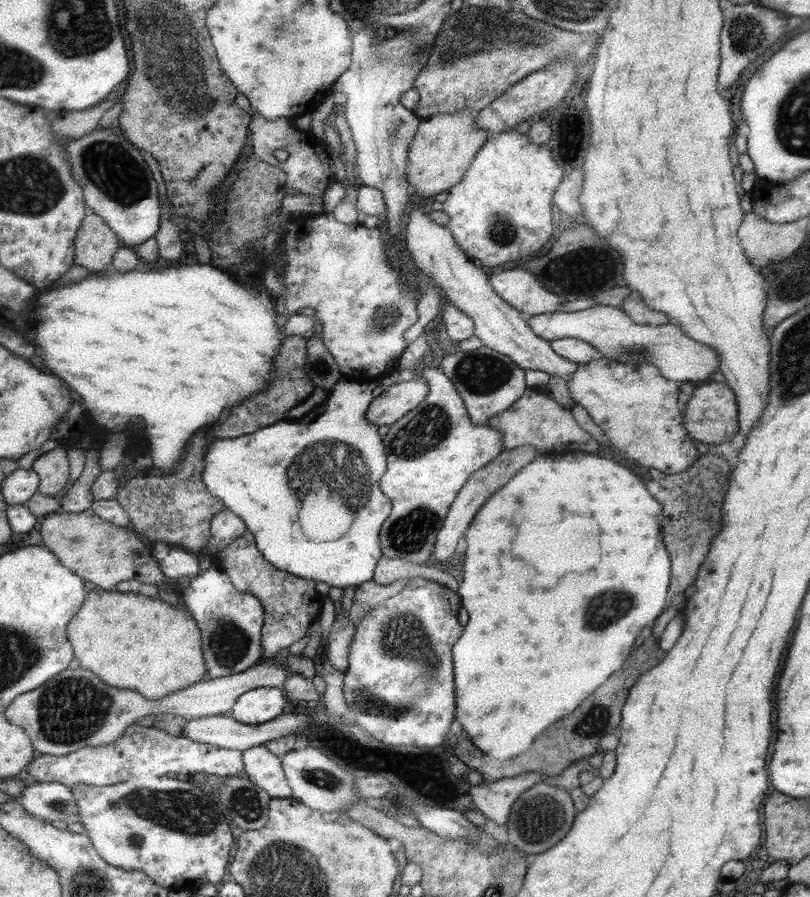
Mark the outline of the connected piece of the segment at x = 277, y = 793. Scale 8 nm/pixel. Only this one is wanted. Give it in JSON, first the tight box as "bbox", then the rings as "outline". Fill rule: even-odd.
{"bbox":[244,745,292,798],"outline":[[[262,745],[244,751],[244,776],[273,798],[290,798],[292,789],[285,777],[281,760]]]}

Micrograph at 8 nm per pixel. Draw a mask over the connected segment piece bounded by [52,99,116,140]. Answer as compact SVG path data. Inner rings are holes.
M112 99L100 103L98 106L83 111L67 111L66 118L57 118L52 122L54 132L63 140L85 138L90 132L101 127L102 119L111 108L116 106Z

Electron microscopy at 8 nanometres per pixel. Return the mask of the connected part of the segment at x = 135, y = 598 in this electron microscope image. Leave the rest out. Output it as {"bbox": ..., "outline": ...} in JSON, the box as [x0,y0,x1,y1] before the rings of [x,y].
{"bbox":[69,587,207,701],"outline":[[[96,587],[92,591],[88,592],[88,600],[86,600],[86,606],[82,608],[82,612],[72,620],[69,627],[69,634],[72,636],[72,642],[74,642],[74,648],[76,648],[76,657],[86,668],[90,668],[92,672],[96,672],[100,678],[107,682],[108,685],[118,689],[131,689],[135,692],[142,694],[146,701],[160,701],[166,699],[174,692],[192,687],[194,684],[202,681],[202,676],[206,674],[207,664],[204,664],[204,658],[202,658],[203,646],[200,646],[200,628],[198,621],[192,617],[192,612],[186,606],[186,602],[180,599],[178,606],[170,606],[166,604],[164,600],[150,600],[142,594],[120,594],[120,591],[110,592],[102,588]]]}

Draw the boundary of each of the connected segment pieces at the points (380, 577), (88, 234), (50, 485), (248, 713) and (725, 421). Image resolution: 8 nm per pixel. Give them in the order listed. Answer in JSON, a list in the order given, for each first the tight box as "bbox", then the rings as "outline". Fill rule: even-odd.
[{"bbox":[374,557,460,590],"outline":[[[382,557],[378,566],[375,568],[374,582],[376,584],[392,584],[400,578],[422,577],[436,581],[438,584],[446,584],[449,589],[458,590],[460,583],[454,580],[450,574],[440,572],[435,567],[427,567],[423,563],[414,564],[402,558]]]},{"bbox":[76,212,122,274],"outline":[[[91,212],[84,219],[77,239],[76,262],[85,266],[92,274],[104,272],[113,266],[114,256],[122,248],[119,233],[107,223],[107,220]]]},{"bbox":[33,446,72,497],"outline":[[[64,446],[42,455],[33,468],[42,478],[40,491],[44,494],[62,497],[62,490],[68,486],[72,474],[70,450]]]},{"bbox":[229,687,284,724],"outline":[[[278,687],[256,688],[244,692],[229,715],[244,724],[264,724],[282,714],[284,702],[284,692]]]},{"bbox":[686,381,739,444],"outline":[[[707,381],[698,383],[694,395],[686,405],[687,430],[694,440],[704,444],[722,444],[731,441],[739,428],[739,405],[734,390],[725,383]]]}]

